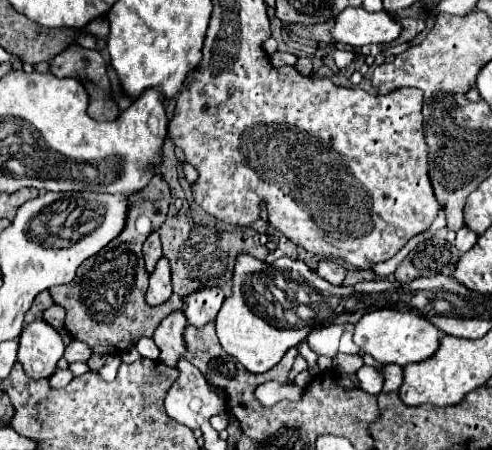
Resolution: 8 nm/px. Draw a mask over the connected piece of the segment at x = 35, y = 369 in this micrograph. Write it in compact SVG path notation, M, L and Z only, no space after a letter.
M37 317L33 323L25 325L19 337L19 363L31 379L49 377L55 371L55 363L61 359L63 349L65 345L57 329Z

